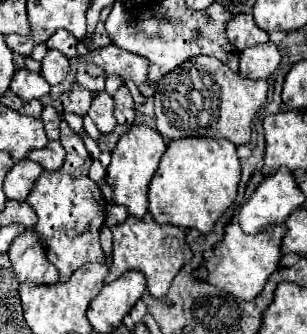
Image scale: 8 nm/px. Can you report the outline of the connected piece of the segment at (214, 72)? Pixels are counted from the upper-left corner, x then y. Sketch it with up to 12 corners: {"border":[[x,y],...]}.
{"border":[[212,56],[166,74],[154,94],[164,140],[248,144],[268,98]]}

